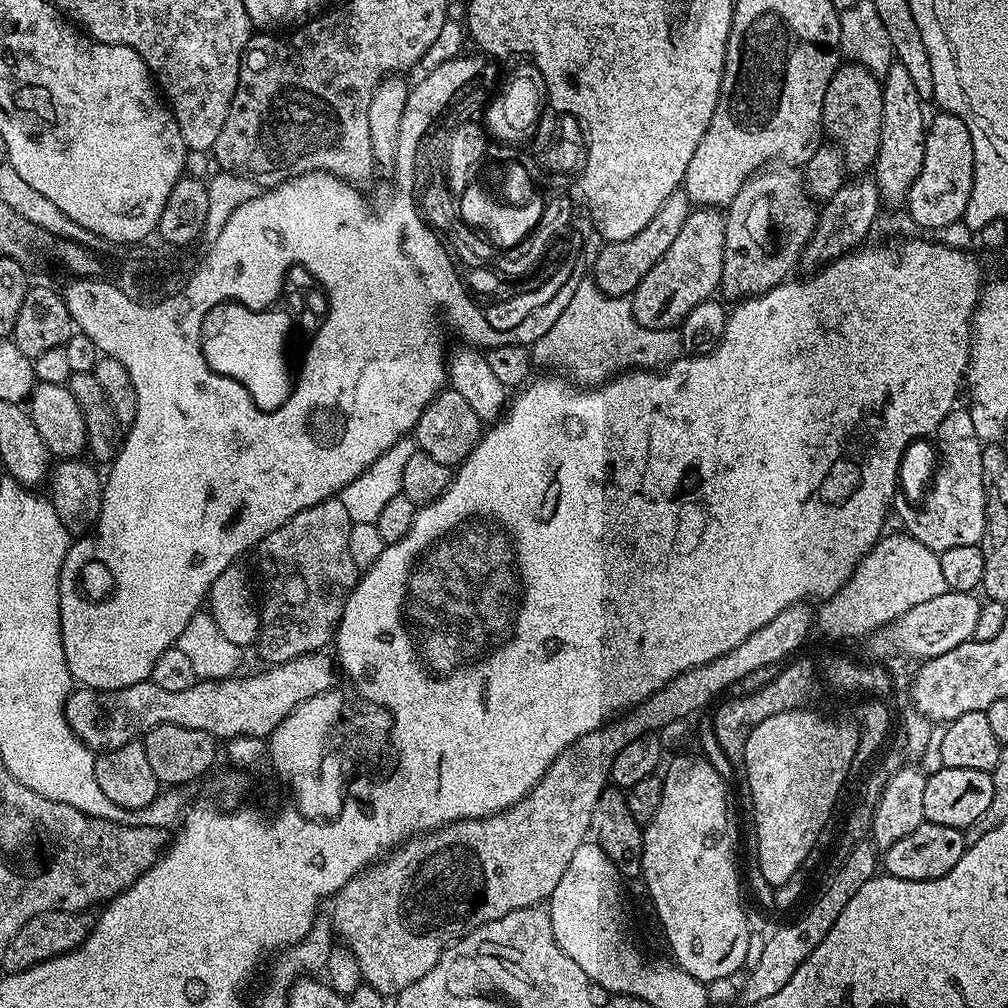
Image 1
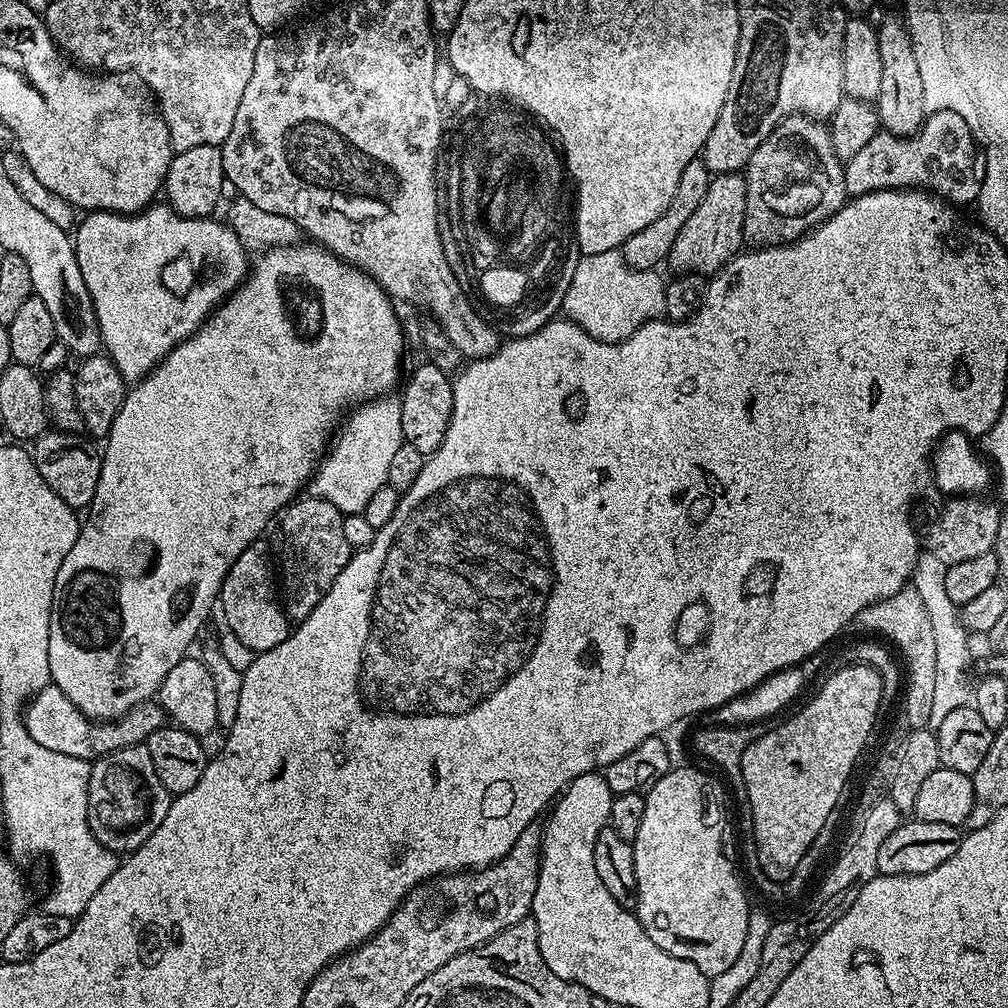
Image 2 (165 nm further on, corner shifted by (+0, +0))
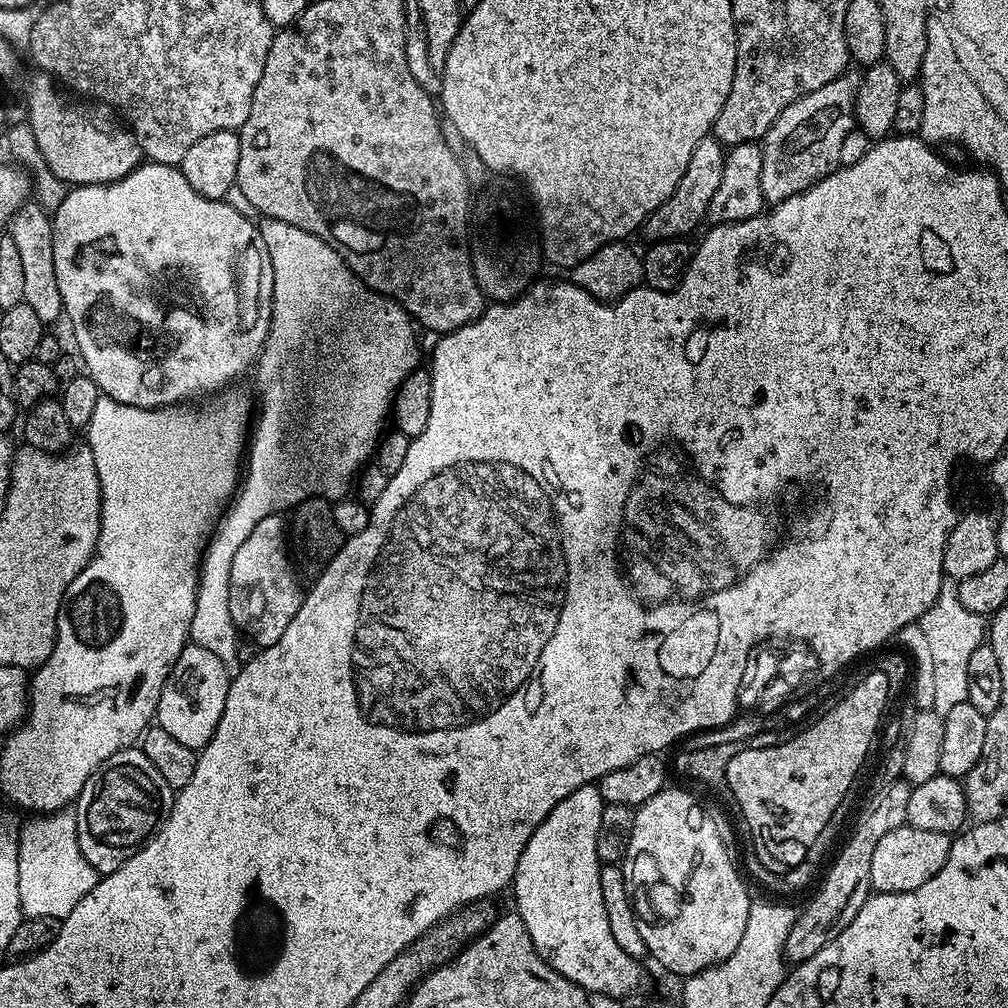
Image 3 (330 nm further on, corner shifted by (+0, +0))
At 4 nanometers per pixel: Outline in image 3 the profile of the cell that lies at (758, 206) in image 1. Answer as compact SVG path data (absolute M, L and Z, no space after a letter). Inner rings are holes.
M853 70L834 78L834 82L826 82L826 86L818 86L818 90L799 96L770 126L762 141L762 194L769 205L779 204L781 200L790 198L810 186L814 186L822 178L841 167L840 155L844 152L844 139L854 132L854 109L856 95L860 85L861 73Z

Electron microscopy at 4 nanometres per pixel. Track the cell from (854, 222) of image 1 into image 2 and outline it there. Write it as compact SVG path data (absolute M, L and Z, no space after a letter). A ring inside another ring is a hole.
M952 110L928 112L915 136L876 132L854 158L844 164L844 190L849 197L890 188L918 188L953 206L975 205L980 199L984 161L965 118Z

